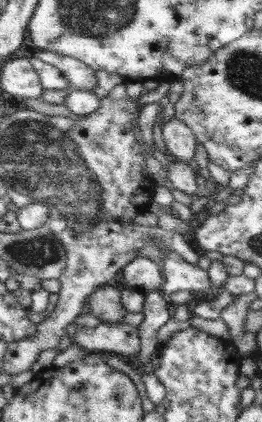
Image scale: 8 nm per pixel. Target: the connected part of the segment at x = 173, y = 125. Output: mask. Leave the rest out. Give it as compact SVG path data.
M175 116L171 117L161 128L162 138L170 158L193 167L198 143L193 129Z

